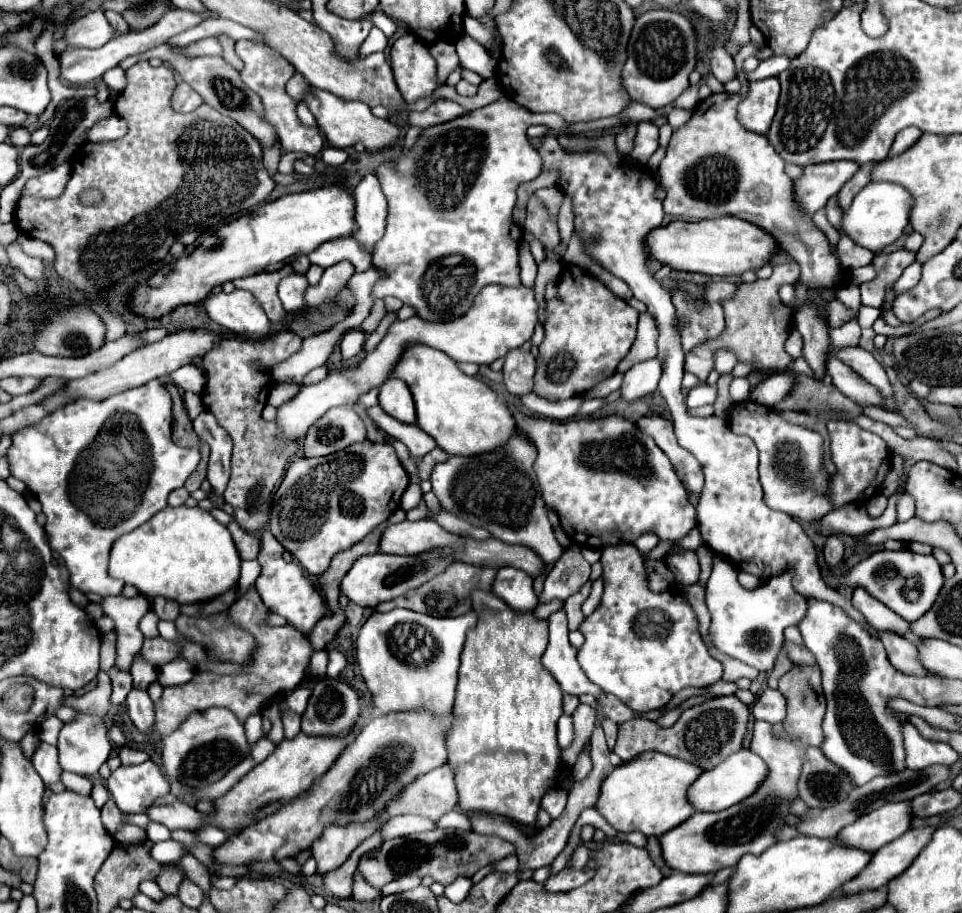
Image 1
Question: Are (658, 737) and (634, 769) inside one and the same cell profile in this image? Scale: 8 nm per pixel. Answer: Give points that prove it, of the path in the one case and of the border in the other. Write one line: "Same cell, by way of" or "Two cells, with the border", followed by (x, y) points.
Two cells, with the border (622, 763), (640, 757), (642, 753), (654, 750), (672, 757), (682, 758), (692, 765), (699, 766), (704, 771)

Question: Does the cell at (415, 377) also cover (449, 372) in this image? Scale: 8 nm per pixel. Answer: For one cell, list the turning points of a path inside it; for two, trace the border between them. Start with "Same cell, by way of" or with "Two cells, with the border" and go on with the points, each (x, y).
Same cell, by way of (432, 369)

